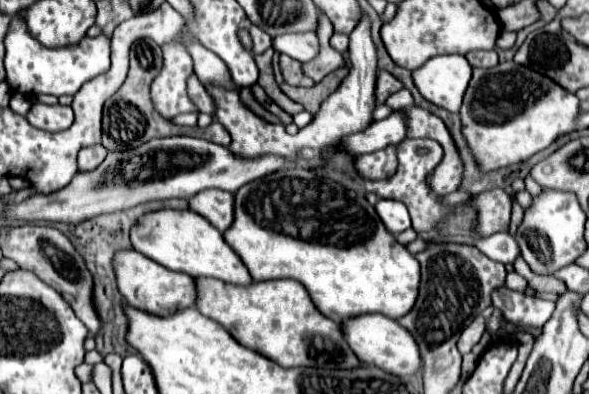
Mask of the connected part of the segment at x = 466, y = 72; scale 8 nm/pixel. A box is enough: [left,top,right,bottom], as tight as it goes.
[412,54,472,114]

